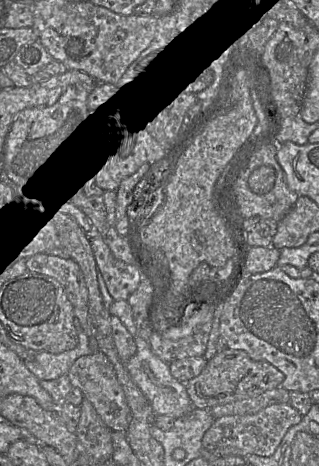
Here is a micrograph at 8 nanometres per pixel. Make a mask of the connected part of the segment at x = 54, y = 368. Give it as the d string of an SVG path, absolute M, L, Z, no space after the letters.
M78 324L78 344L75 348L59 354L34 352L30 359L24 361L39 380L52 380L67 374L77 358L92 352L91 338Z

